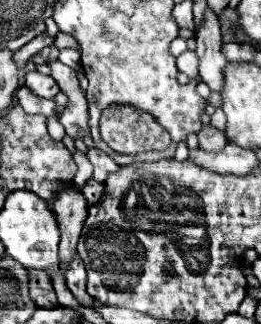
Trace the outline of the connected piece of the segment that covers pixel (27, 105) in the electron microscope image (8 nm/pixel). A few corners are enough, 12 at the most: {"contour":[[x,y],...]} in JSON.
{"contour":[[17,90],[17,102],[27,114],[55,116],[57,104],[33,94]]}

